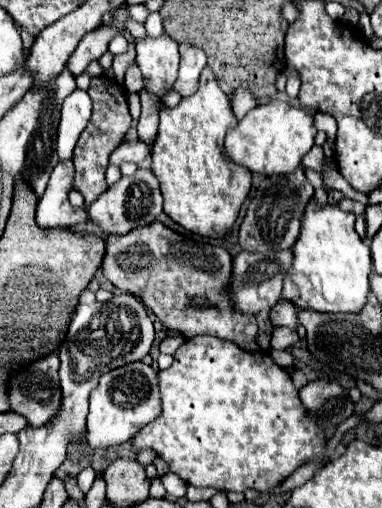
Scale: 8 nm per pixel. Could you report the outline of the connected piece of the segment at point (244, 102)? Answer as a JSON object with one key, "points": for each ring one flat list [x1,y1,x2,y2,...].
{"points":[[242,88,240,92,236,92,236,94,232,94,230,98,232,98,232,110,236,112,236,118,238,118,238,120,240,120,250,108,256,106,256,98,254,98,250,92,246,92,244,88]]}

